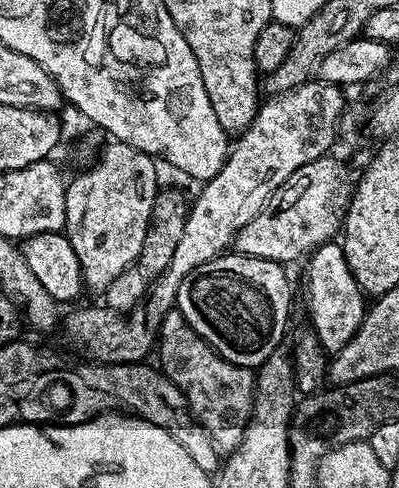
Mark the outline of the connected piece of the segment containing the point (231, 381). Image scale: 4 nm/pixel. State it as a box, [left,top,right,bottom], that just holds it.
[157,310,256,454]

